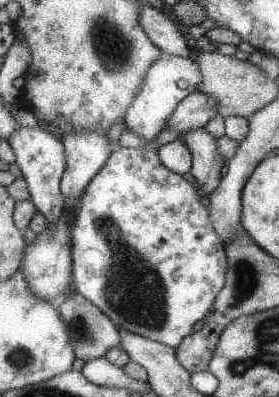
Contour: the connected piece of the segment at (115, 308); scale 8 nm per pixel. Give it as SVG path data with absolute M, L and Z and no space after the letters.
M120 148L115 150L104 164L104 167L92 178L86 186L78 205L71 217L72 259L73 259L73 284L75 292L90 300L99 310L102 310L112 323L117 327L123 327L136 335L146 339L158 340L161 344L178 348L181 341L192 333L195 323L203 320L210 311L216 294L222 290L225 284L225 275L228 262L225 254L225 244L219 237L209 218L209 210L199 202L197 187L184 180L182 175L168 169L158 157L155 151L149 148L132 149Z

